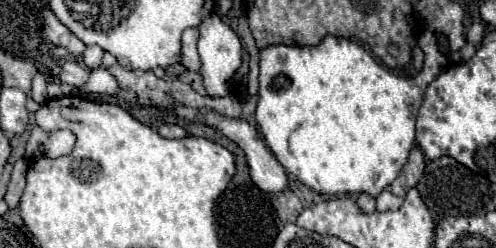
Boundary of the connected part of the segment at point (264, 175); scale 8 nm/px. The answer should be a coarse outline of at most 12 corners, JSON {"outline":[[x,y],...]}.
{"outline":[[176,105],[182,119],[206,123],[244,153],[252,181],[266,193],[288,187],[284,167],[246,119],[208,107]]}

